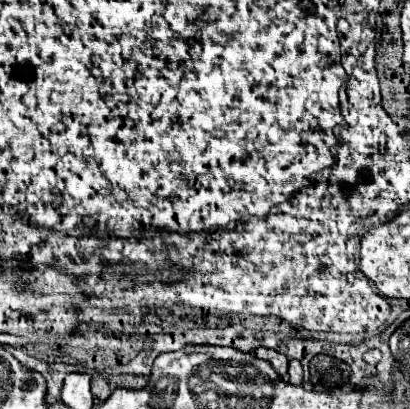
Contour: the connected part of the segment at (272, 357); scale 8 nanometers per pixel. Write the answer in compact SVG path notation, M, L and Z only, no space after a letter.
M260 347L254 355L256 355L258 359L268 361L268 363L274 367L274 371L278 373L278 377L280 377L282 381L288 379L288 373L286 373L286 369L288 369L288 359L286 359L286 355L278 353L278 351L272 351L272 349L266 349L266 347Z

